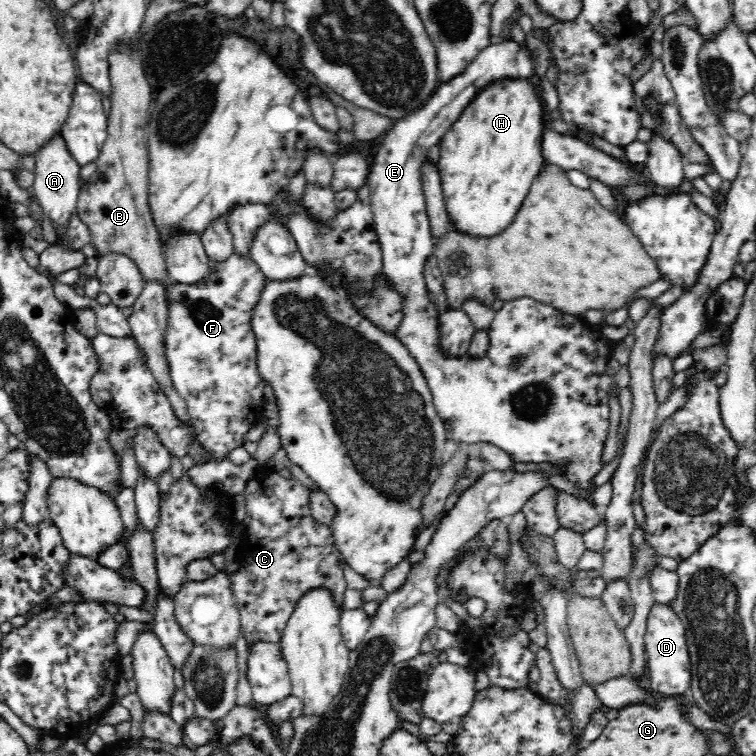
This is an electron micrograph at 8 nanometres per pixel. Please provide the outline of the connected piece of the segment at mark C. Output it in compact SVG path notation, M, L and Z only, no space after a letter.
M280 469L260 471L245 481L243 494L247 513L240 523L243 525L243 531L235 560L236 565L240 562L242 566L227 576L232 583L230 589L240 614L241 636L245 638L249 646L256 642L272 642L280 645L281 635L284 634L287 621L297 608L298 600L312 588L329 588L335 600L339 602L341 610L344 610L343 596L348 590L344 568L342 568L345 558L334 546L335 541L330 526L316 522L312 516L310 492L307 486L294 477L291 479L282 477Z

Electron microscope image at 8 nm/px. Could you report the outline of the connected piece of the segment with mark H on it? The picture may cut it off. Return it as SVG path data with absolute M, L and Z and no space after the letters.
M522 79L493 81L490 86L480 90L469 106L461 111L460 119L449 128L442 141L438 144L440 152L437 171L440 177L442 197L444 197L444 209L449 215L450 227L454 227L454 229L458 229L458 231L462 231L466 235L490 237L492 234L500 234L500 230L504 230L504 226L508 226L508 222L512 222L512 214L516 214L516 210L520 210L520 202L524 203L525 196L531 190L532 182L540 174L541 168L544 166L542 155L544 125L540 126L540 122L542 122L542 104L540 104L534 88L526 80Z

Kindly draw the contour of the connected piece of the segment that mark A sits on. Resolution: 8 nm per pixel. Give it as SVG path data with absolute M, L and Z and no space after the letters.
M56 134L52 140L43 144L37 150L35 159L33 192L38 199L38 205L42 209L43 216L50 220L54 230L56 230L56 238L53 244L61 248L62 252L74 252L74 247L69 244L69 240L65 240L68 238L65 231L68 228L68 220L72 218L72 214L76 213L77 198L82 186L79 173L81 166L67 149L61 134Z

